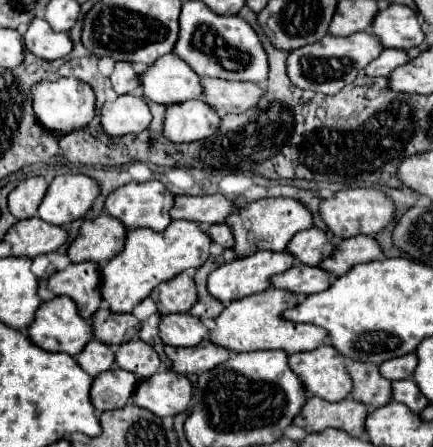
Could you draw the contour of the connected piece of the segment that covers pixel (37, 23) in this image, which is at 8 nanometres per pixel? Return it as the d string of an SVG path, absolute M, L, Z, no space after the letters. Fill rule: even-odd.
M33 18L23 34L25 48L43 60L57 60L71 52L73 44L67 32L53 32L43 18Z

